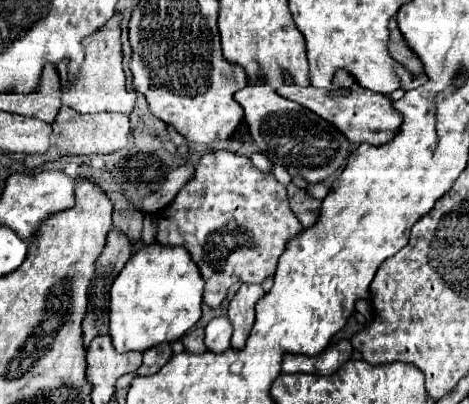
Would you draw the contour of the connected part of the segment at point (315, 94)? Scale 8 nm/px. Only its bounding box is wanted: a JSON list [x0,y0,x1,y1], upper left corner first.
[276,70,402,146]

